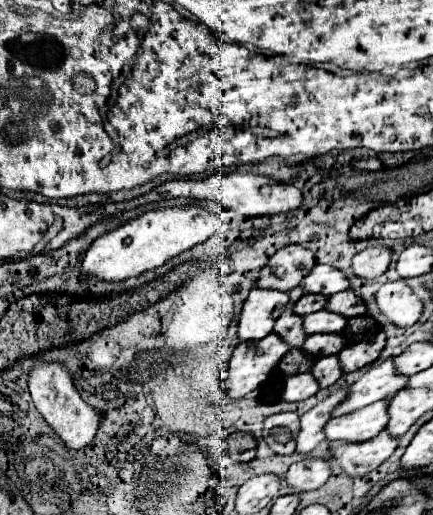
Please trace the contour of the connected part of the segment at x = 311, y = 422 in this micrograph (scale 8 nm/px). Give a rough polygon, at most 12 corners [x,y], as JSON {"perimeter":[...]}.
{"perimeter":[[346,390],[334,392],[300,416],[296,454],[324,440],[322,428]]}

